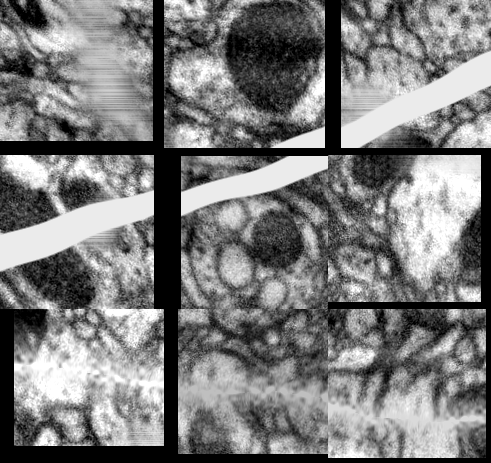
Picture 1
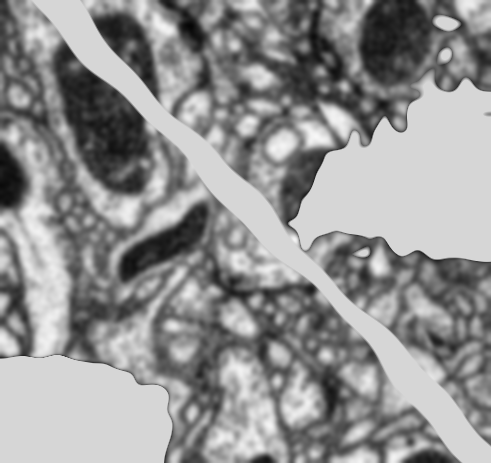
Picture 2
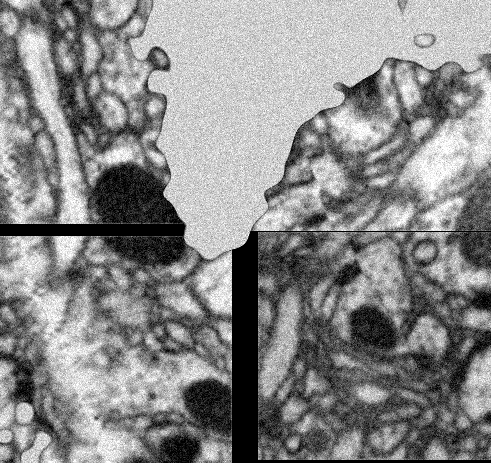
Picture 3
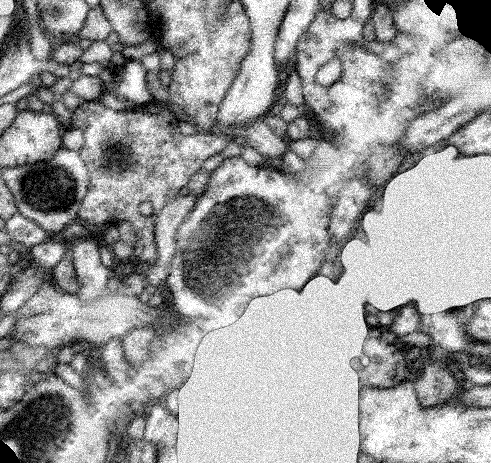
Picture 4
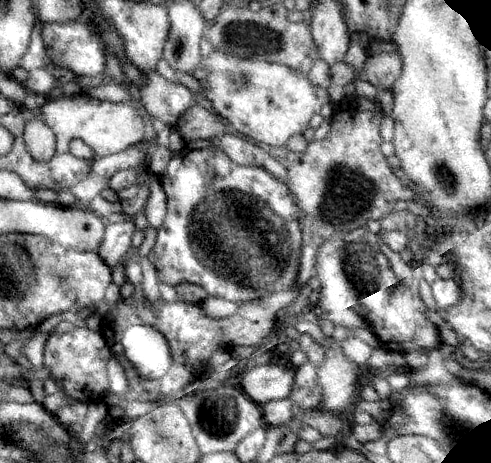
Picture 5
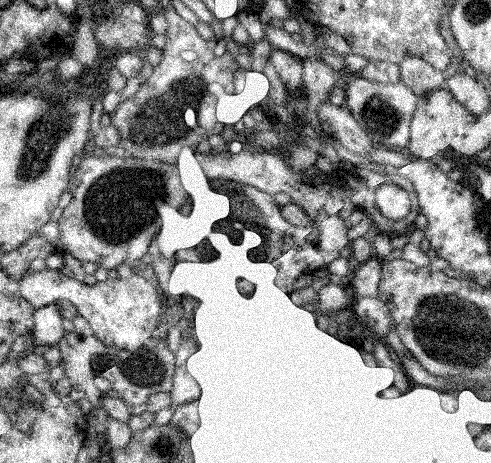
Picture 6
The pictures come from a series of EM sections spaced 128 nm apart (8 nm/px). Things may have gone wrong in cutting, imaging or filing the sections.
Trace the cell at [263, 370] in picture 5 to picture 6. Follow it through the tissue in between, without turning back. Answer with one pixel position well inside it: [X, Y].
[340, 125]

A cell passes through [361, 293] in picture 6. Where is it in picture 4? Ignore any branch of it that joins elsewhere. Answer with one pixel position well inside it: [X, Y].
[259, 134]

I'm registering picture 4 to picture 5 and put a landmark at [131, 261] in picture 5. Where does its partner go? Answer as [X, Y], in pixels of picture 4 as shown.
[220, 136]

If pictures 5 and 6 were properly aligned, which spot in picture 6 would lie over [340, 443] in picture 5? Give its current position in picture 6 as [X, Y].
[302, 14]

